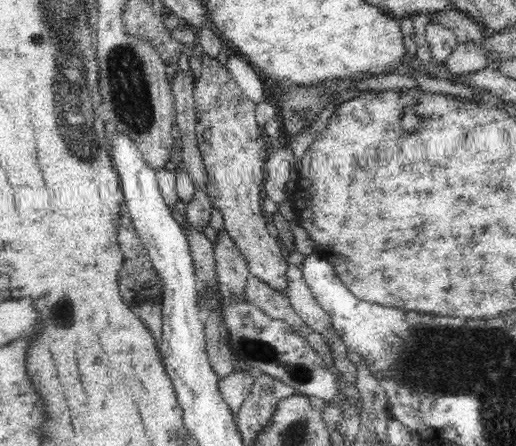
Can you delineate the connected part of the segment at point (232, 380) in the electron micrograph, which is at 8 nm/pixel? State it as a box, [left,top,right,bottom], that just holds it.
[218,370,258,418]

